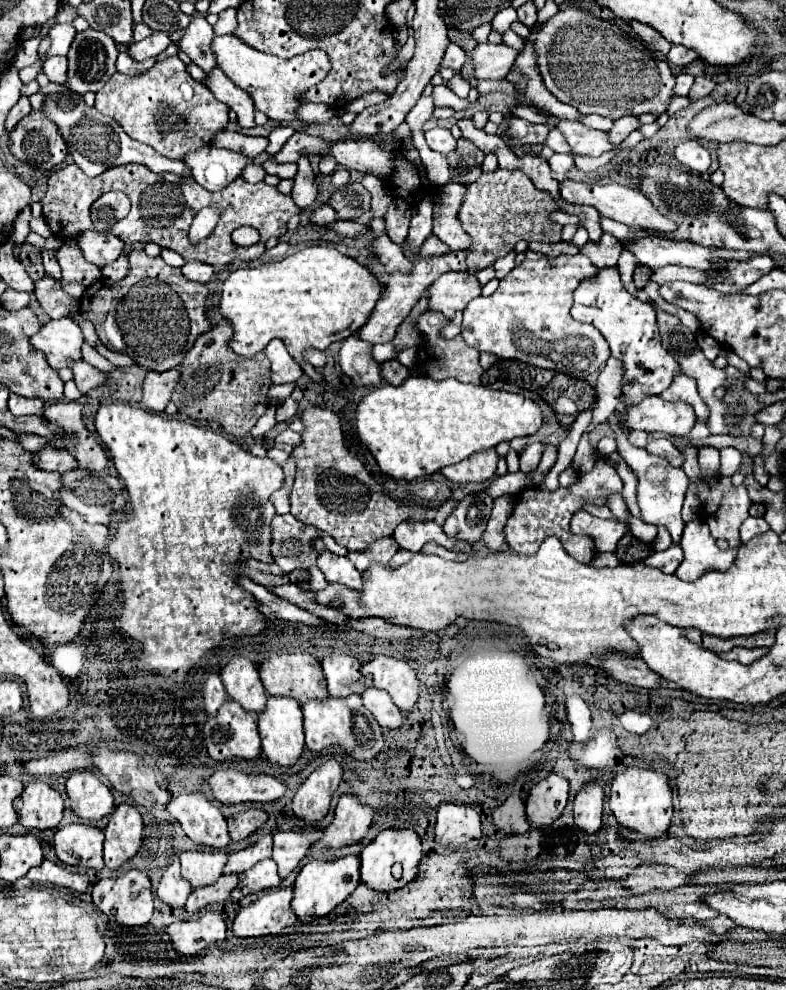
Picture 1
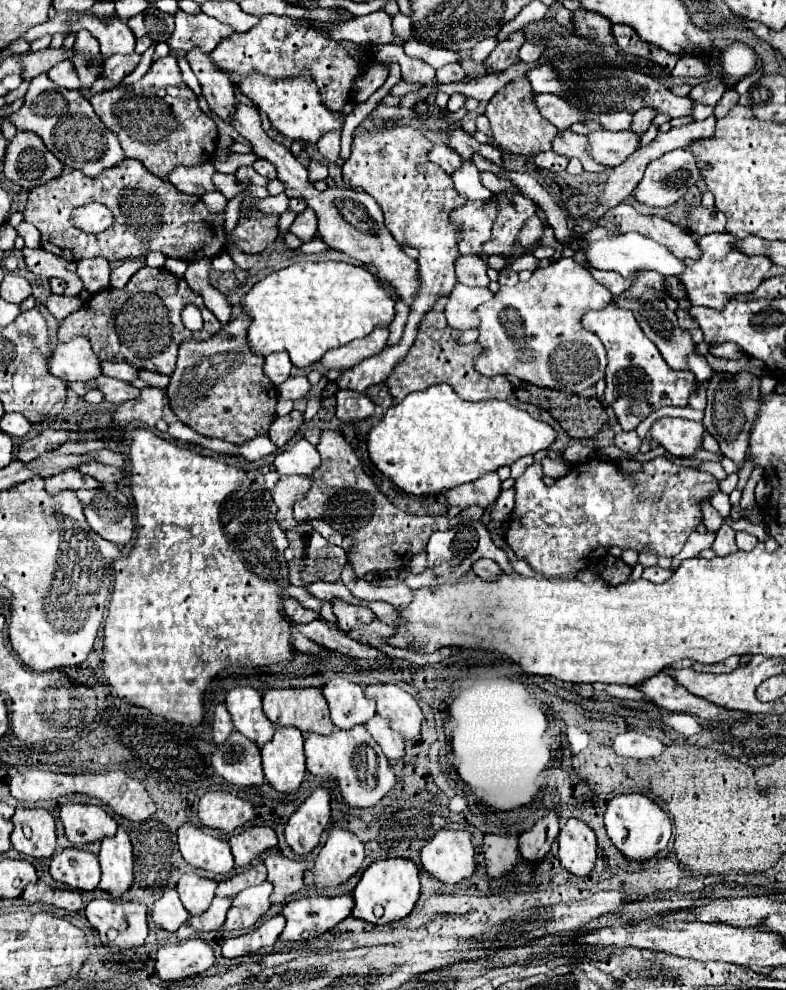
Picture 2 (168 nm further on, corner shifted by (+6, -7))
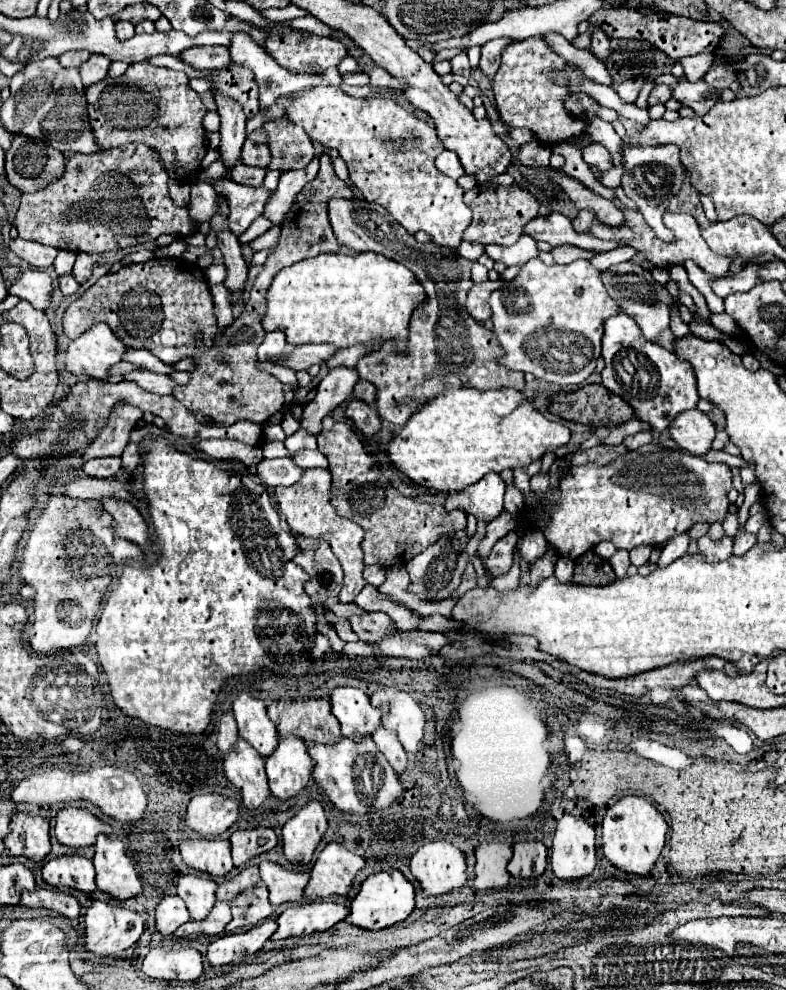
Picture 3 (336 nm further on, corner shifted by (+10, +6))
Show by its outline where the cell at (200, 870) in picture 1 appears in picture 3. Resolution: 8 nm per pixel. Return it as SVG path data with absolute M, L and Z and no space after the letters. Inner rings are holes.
M197 874L181 876L177 884L177 894L187 904L191 920L205 920L205 916L209 916L209 910L215 904L215 892L217 884Z

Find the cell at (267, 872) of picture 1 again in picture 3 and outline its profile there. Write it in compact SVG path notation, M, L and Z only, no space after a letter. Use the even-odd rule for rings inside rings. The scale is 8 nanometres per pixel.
M259 884L253 890L245 890L245 894L237 896L231 904L231 910L233 910L233 920L227 926L229 934L241 928L251 928L261 920L275 916L275 910L267 900L265 884Z

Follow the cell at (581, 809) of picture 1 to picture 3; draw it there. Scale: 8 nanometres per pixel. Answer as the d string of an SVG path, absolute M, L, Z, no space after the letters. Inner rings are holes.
M565 814L555 830L551 846L551 866L559 880L581 880L597 866L595 830L571 814Z

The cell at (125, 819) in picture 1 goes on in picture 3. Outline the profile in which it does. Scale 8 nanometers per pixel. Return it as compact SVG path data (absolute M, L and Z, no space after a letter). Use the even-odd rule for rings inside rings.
M101 834L97 838L93 866L97 870L97 888L115 900L125 902L129 898L137 898L143 892L143 884L133 868L133 862L127 858L123 842L117 836Z

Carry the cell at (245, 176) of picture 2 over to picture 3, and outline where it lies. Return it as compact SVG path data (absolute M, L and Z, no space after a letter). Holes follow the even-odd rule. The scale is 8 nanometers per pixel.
M237 164L231 170L231 180L237 184L245 184L245 186L263 186L263 178L265 178L265 168L255 168L255 166L245 166L245 164Z

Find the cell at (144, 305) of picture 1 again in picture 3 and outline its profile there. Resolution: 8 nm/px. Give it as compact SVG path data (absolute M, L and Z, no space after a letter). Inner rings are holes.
M153 258L145 264L129 264L119 272L101 276L81 298L71 302L63 316L63 330L69 338L77 338L97 322L105 322L129 348L149 350L167 364L195 356L197 350L207 350L217 336L213 298L205 272L183 258ZM195 332L203 334L201 344L195 344Z

